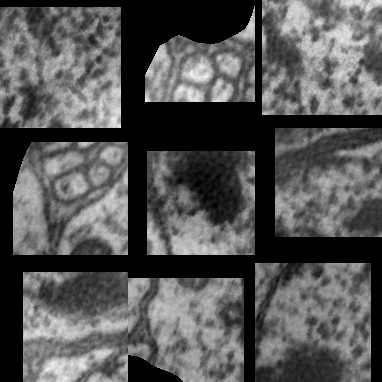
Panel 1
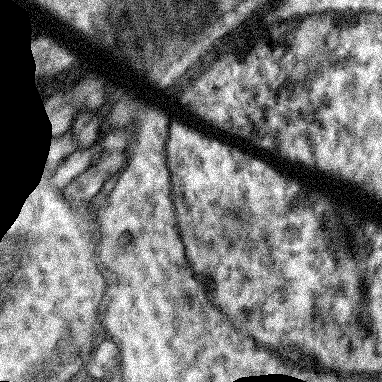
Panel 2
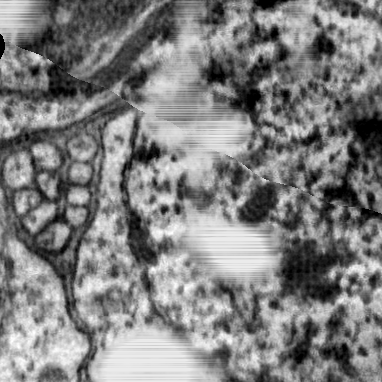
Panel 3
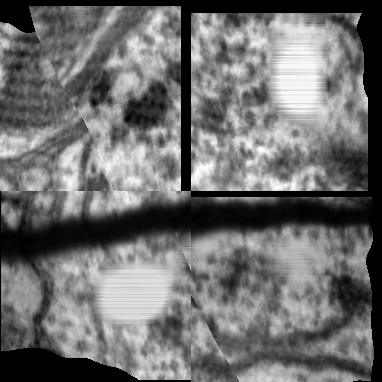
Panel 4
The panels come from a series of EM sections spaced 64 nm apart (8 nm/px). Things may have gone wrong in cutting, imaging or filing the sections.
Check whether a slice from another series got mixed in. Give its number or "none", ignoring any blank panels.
none

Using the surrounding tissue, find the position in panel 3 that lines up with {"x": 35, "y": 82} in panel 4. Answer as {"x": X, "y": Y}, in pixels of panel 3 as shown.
{"x": 49, "y": 28}

